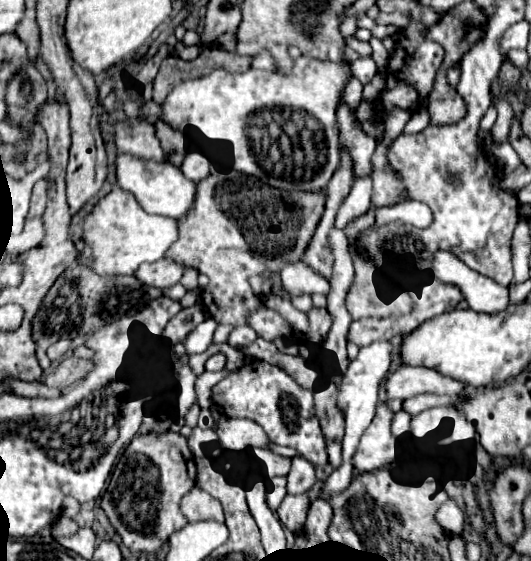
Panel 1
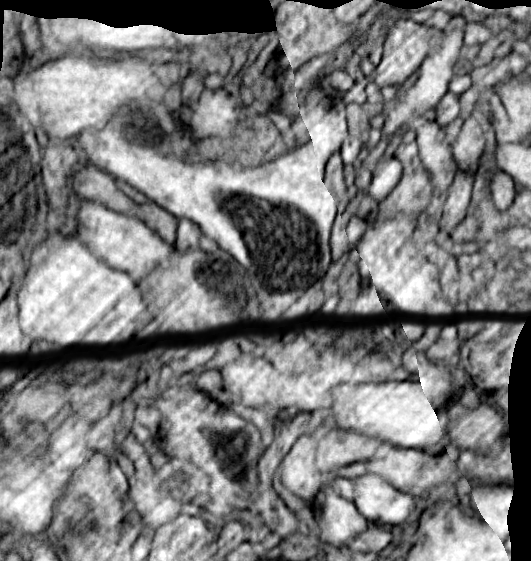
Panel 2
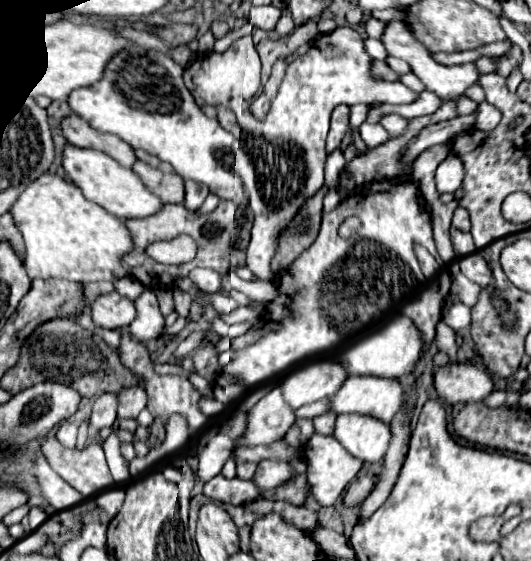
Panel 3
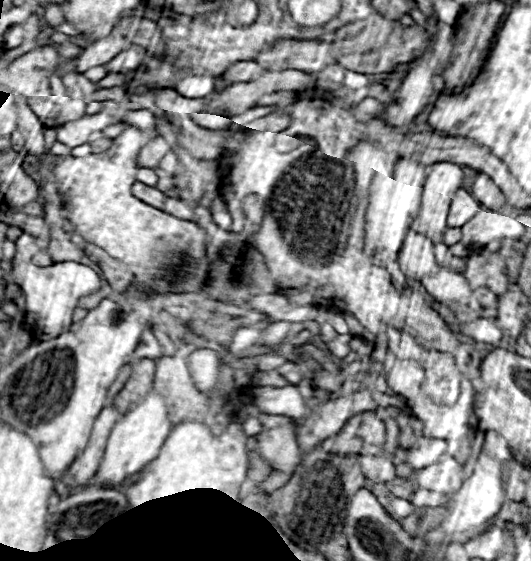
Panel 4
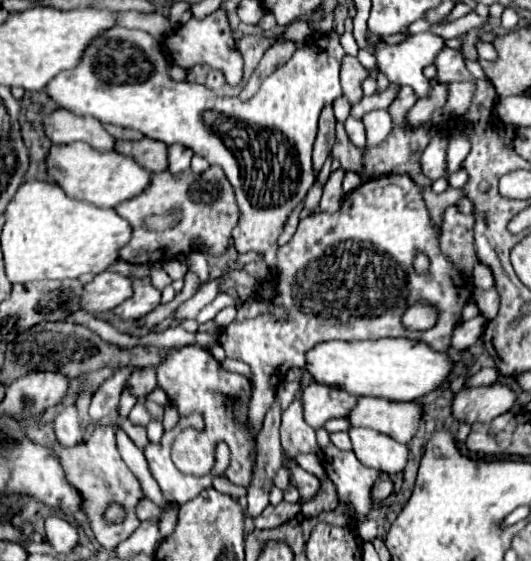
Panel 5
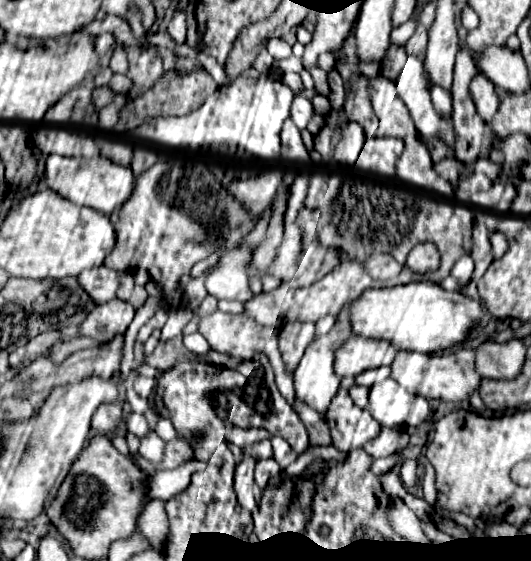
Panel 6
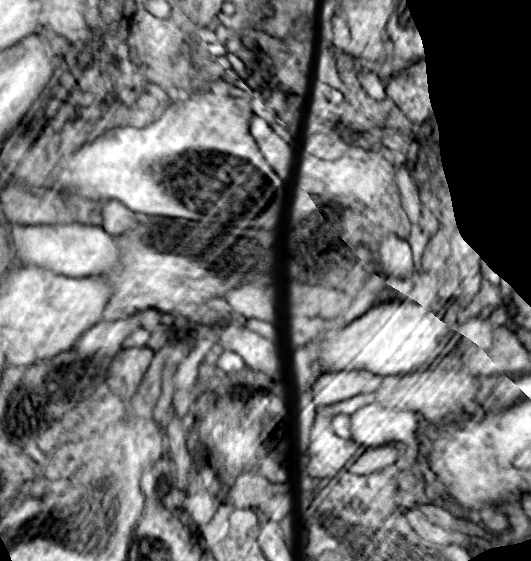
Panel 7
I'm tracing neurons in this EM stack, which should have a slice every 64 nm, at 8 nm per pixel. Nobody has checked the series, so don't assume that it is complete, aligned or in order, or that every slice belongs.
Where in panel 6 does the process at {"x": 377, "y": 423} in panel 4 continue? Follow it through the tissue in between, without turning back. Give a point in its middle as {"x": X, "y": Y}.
{"x": 145, "y": 386}

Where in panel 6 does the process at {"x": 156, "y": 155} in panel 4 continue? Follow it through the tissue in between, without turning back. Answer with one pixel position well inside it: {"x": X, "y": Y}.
{"x": 352, "y": 142}

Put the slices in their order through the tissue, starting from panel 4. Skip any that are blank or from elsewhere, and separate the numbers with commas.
4, 3, 5, 2, 6, 7, 1

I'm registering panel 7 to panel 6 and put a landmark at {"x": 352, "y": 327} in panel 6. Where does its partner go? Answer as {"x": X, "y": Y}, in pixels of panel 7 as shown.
{"x": 311, "y": 366}

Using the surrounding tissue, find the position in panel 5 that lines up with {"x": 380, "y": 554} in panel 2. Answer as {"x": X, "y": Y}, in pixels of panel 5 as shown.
{"x": 384, "y": 501}

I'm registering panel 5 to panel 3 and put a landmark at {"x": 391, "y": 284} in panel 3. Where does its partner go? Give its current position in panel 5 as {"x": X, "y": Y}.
{"x": 363, "y": 276}

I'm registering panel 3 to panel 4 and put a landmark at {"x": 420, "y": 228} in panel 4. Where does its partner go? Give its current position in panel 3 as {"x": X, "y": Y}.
{"x": 336, "y": 380}

